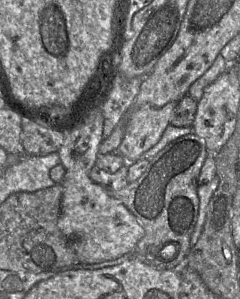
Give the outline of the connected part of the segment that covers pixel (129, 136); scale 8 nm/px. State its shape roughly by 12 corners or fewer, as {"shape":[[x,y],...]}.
{"shape":[[178,102],[129,111],[114,152],[129,162],[158,143]]}

